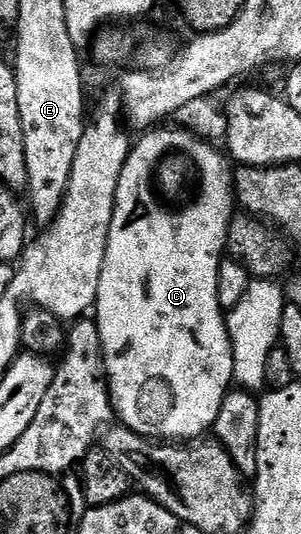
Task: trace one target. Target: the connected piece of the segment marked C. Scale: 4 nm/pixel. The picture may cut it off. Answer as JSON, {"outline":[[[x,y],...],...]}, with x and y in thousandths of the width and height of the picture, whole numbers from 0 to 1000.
{"outline":[[[551,238],[502,240],[462,255],[472,257],[462,264],[442,266],[432,294],[412,305],[412,320],[399,320],[372,425],[359,433],[359,463],[346,478],[346,500],[332,507],[319,599],[332,620],[339,665],[352,672],[365,751],[379,758],[389,787],[462,811],[468,818],[522,822],[542,830],[631,830],[708,805],[718,777],[731,777],[731,755],[744,755],[751,738],[777,721],[777,659],[764,648],[764,622],[751,618],[741,558],[728,551],[724,504],[757,466],[764,418],[784,404],[784,371],[767,311],[751,311],[754,296],[738,296],[711,281],[721,277],[701,266],[674,264],[668,257],[601,238],[538,240]]]}

